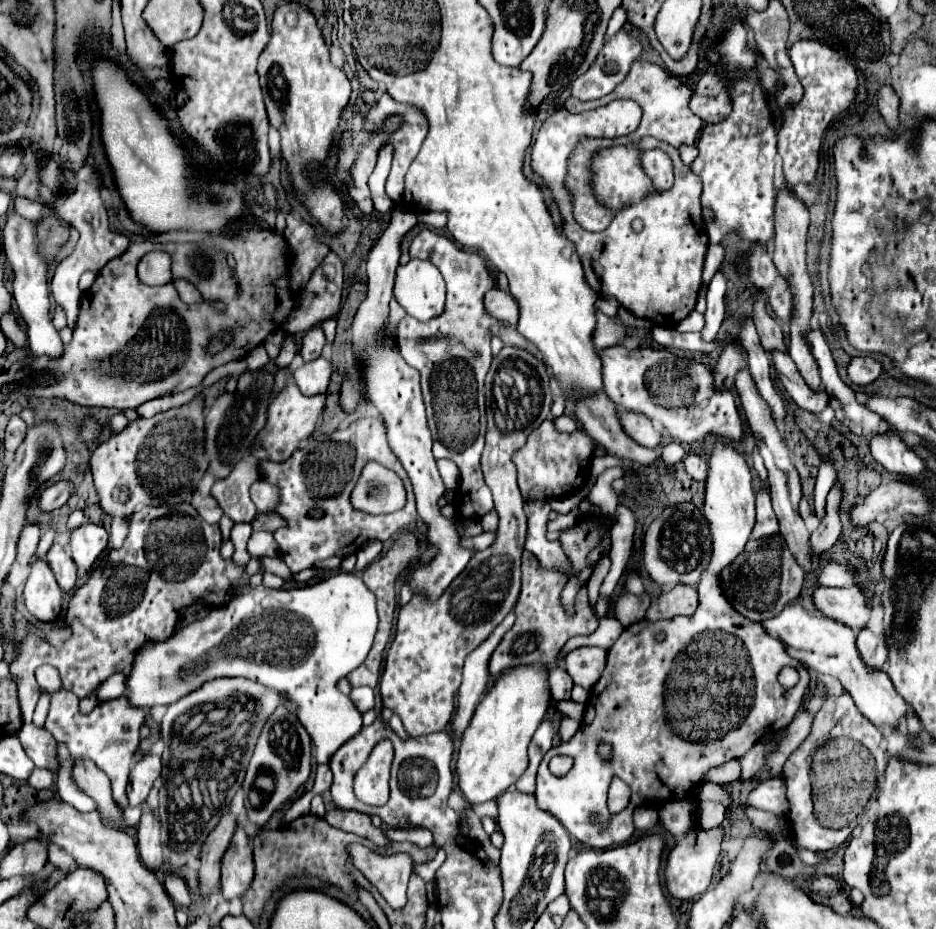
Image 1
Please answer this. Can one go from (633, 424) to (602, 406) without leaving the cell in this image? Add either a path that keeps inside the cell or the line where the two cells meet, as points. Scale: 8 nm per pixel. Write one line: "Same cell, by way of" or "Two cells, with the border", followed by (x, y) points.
Two cells, with the border (620, 413), (624, 431), (636, 443), (639, 443), (642, 447), (649, 447), (650, 449), (660, 451)

